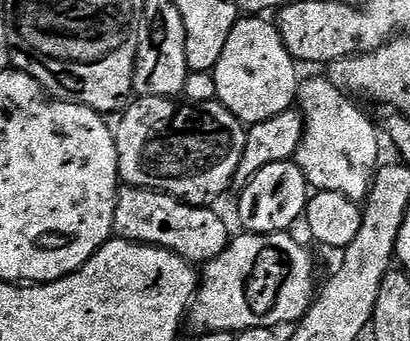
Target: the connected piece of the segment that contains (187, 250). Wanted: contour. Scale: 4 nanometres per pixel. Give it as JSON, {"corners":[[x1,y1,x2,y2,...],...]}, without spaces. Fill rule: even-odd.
{"corners":[[125,186,117,194,113,231,122,240,165,248,194,266,204,266,223,254,231,239,231,231,225,225,224,218,213,211,217,210,209,206,200,208,194,204,185,204,166,192]]}

